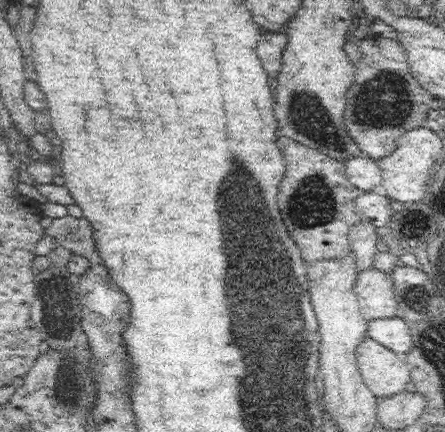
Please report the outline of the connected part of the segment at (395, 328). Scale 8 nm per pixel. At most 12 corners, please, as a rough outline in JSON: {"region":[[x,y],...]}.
{"region":[[401,315],[368,321],[367,335],[402,356],[414,346]]}

